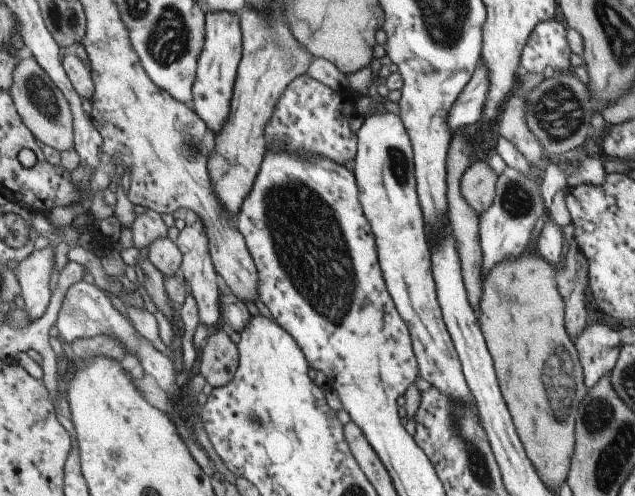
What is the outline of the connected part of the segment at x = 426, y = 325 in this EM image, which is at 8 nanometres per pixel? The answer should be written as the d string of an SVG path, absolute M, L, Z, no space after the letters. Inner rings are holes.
M380 106L375 111L375 114L364 116L355 134L357 152L352 172L357 200L375 243L381 278L394 309L406 326L418 376L449 398L461 399L475 408L435 298L425 221L415 192L413 155L406 130L398 116Z

